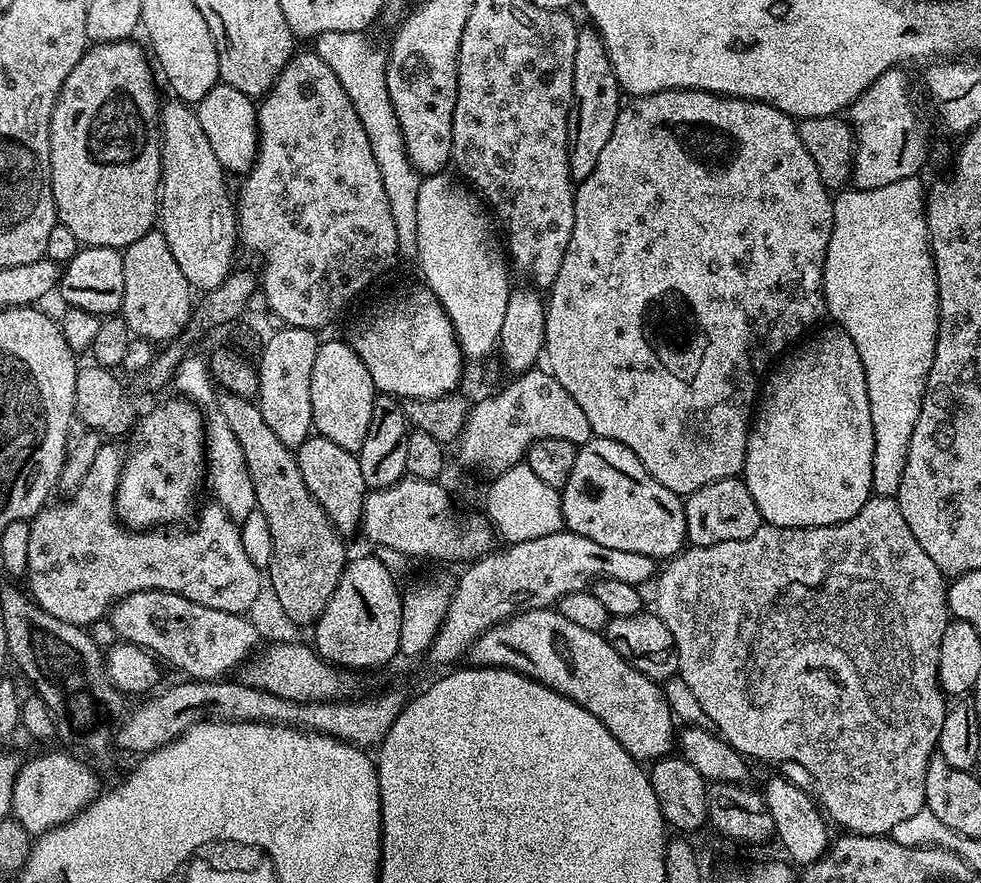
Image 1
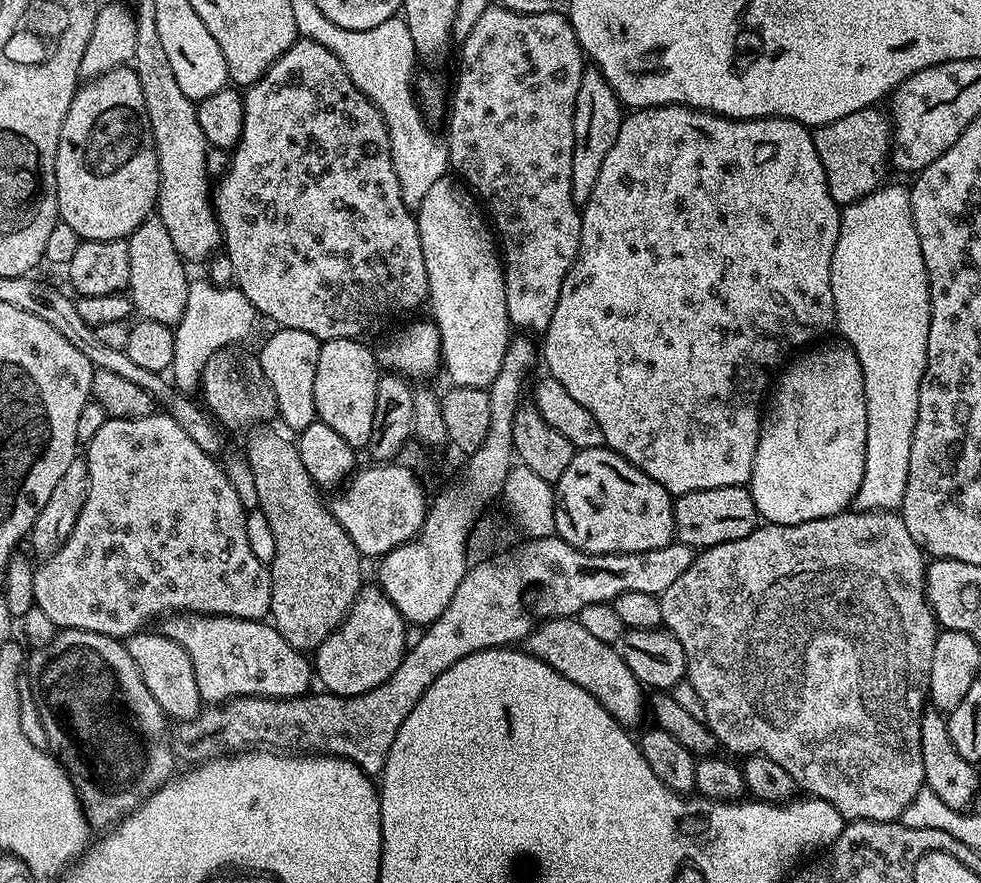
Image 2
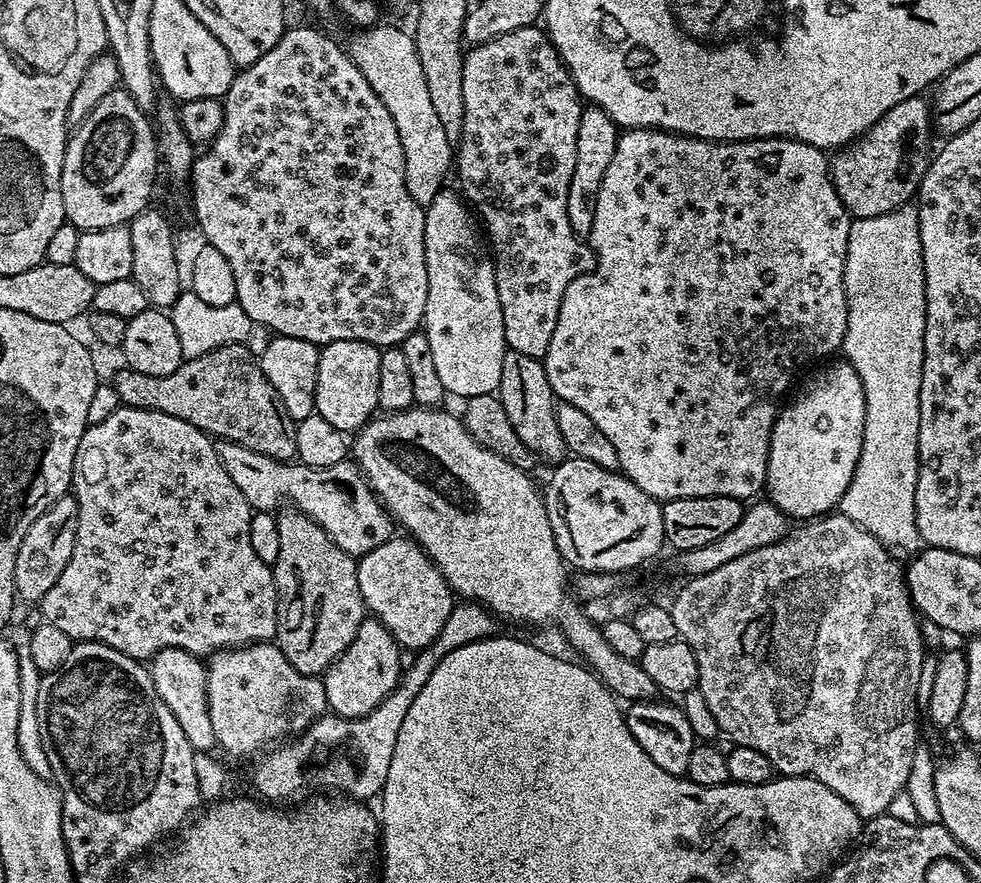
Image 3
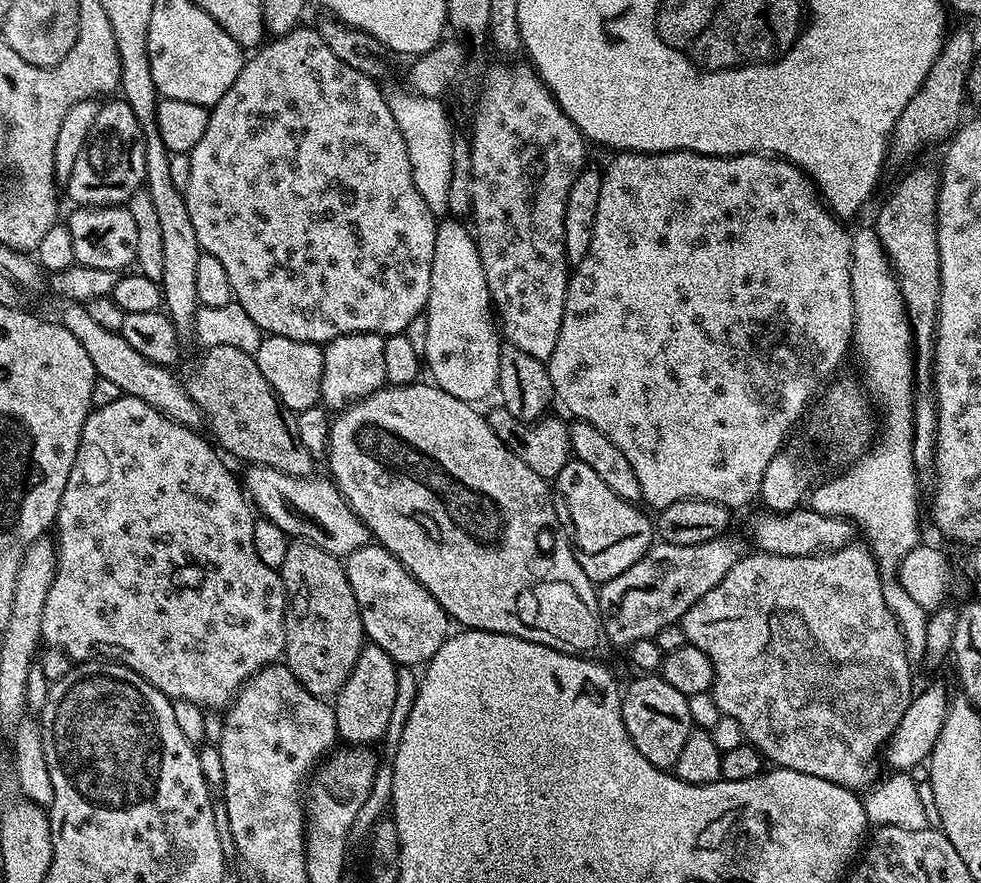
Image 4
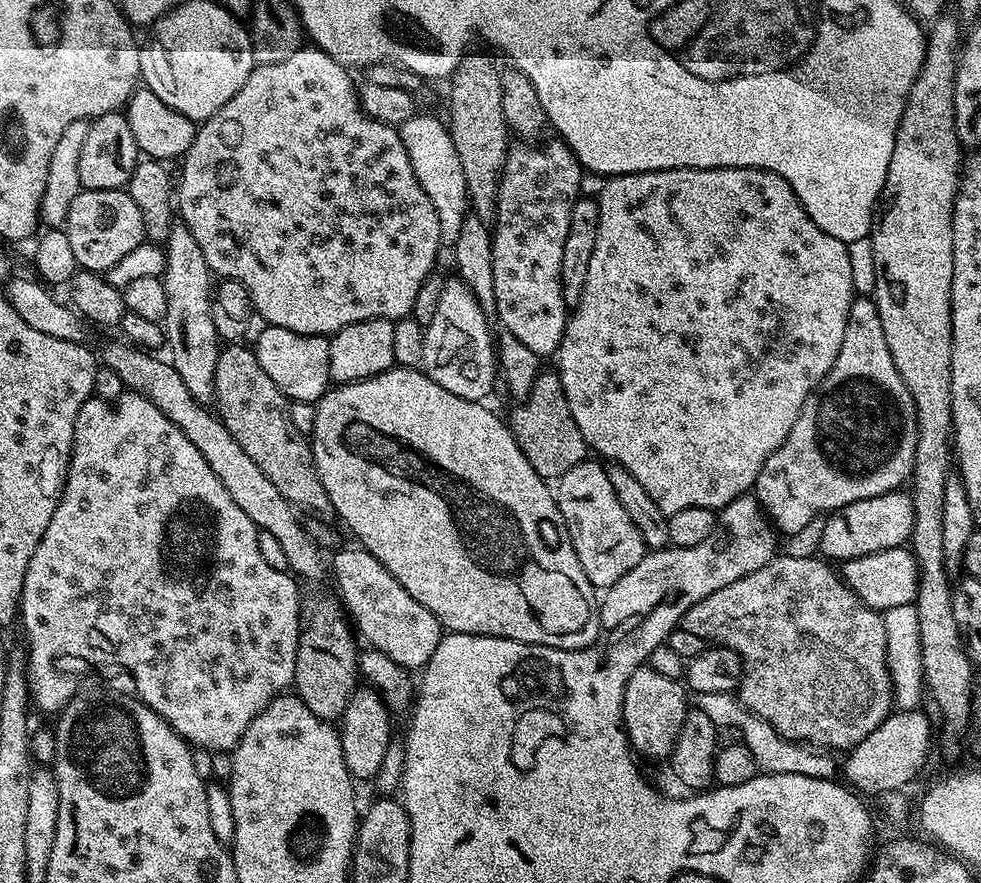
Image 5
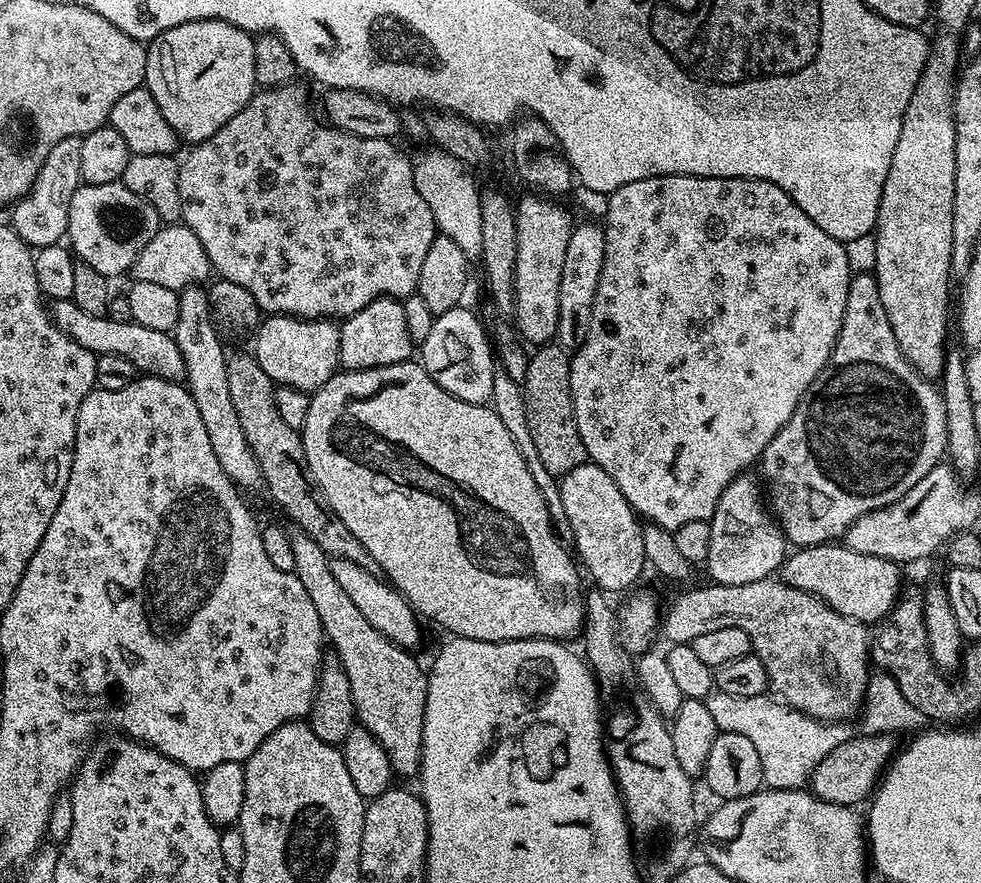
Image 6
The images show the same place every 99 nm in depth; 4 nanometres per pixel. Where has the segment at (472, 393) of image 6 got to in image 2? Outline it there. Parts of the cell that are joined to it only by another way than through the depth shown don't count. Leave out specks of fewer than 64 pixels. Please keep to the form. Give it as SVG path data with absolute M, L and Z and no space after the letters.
M451 179L434 182L434 186L430 186L426 198L422 198L415 213L422 242L422 258L428 275L428 300L430 305L432 304L430 316L440 335L442 368L443 371L448 371L451 383L458 388L487 390L494 378L498 378L498 370L502 368L502 358L506 356L506 346L510 339L504 270L501 257L498 255L497 241L477 201L455 179Z

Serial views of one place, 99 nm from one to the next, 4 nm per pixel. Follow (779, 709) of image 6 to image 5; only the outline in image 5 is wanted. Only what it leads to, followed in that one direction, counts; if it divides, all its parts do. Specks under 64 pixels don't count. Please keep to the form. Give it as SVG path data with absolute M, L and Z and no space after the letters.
M723 692L722 694L695 694L694 707L702 710L702 714L710 717L710 722L718 730L724 728L737 728L740 731L739 739L754 754L754 762L757 769L764 774L806 774L810 778L828 778L833 775L832 771L837 771L838 764L831 760L831 755L817 754L809 745L791 740L784 740L762 718L758 718L753 712L743 707L733 693Z

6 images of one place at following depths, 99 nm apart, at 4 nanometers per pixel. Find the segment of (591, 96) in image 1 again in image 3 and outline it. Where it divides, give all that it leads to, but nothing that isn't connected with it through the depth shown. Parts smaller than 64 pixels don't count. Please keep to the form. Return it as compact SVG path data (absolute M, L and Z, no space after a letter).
M588 106L581 111L574 175L570 178L570 194L566 194L566 214L570 214L570 226L581 238L591 237L598 190L602 190L602 178L606 174L606 166L610 166L610 158L614 158L617 135L618 125L601 108Z

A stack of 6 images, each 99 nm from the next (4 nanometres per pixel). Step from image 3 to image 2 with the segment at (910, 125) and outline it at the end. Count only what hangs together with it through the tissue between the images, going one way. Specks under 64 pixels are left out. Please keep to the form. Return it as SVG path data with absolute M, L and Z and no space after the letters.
M879 107L863 108L854 114L846 114L846 118L836 119L813 131L812 141L822 162L823 173L826 174L827 188L836 204L842 208L866 198L871 192L881 187L880 179L884 176L884 159L889 159L890 145L894 140L894 128L889 117L880 113Z

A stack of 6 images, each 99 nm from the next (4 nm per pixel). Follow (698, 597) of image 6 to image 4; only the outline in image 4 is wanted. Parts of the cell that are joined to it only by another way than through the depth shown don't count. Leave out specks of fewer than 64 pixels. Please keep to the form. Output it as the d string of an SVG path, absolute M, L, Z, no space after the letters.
M853 542L836 552L822 552L814 556L772 556L759 550L753 553L753 556L741 555L739 562L726 574L726 578L722 578L722 582L718 582L714 590L702 594L702 598L698 598L698 602L694 602L690 610L686 610L682 621L688 643L702 650L702 654L710 658L716 671L716 683L713 684L711 693L717 713L721 717L729 716L744 731L743 739L753 744L765 761L772 763L773 760L776 768L789 768L802 774L814 774L814 778L826 778L826 782L834 782L843 788L868 790L877 783L880 776L878 774L881 761L878 757L894 734L898 722L902 722L902 714L906 714L914 695L914 664L908 659L902 630L894 614L890 612L890 606L886 606L886 598L882 596L877 557L872 555L869 545L864 542Z

